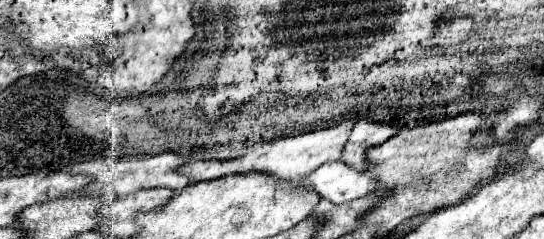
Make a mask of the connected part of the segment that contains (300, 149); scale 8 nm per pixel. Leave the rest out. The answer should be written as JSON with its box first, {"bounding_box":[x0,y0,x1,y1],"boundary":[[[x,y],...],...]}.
{"bounding_box":[182,120,356,182],"boundary":[[[344,120],[338,126],[332,128],[322,128],[322,130],[312,130],[312,132],[304,132],[298,136],[288,136],[288,138],[280,138],[274,142],[268,142],[264,146],[254,148],[250,154],[236,158],[236,160],[228,160],[228,162],[194,162],[184,166],[182,170],[186,170],[186,174],[190,174],[190,178],[194,178],[196,182],[200,180],[214,180],[226,174],[234,174],[234,172],[250,172],[250,170],[262,170],[268,174],[274,174],[278,178],[304,178],[306,174],[310,174],[312,170],[316,170],[318,166],[322,166],[324,162],[332,162],[332,160],[340,160],[344,146],[348,142],[348,136],[352,132],[352,126],[356,124],[356,120]]]}

